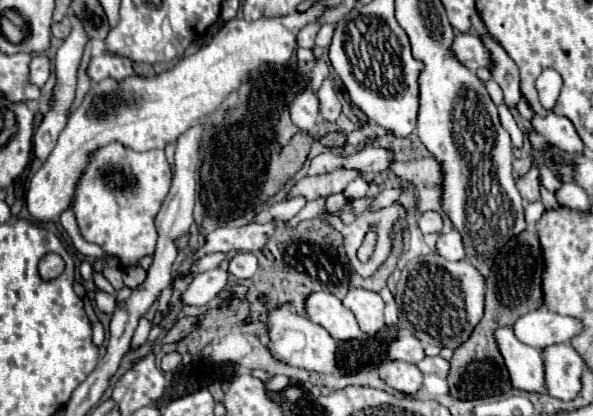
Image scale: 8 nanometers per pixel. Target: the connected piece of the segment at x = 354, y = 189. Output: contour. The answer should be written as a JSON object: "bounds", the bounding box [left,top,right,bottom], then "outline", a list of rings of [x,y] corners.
{"bounds":[343,177,369,199],"outline":[[[357,177],[357,179],[353,179],[353,181],[347,185],[347,189],[343,191],[343,195],[345,195],[347,199],[359,199],[359,197],[363,197],[363,195],[367,193],[367,189],[369,189],[367,181],[365,181],[363,177]]]}

